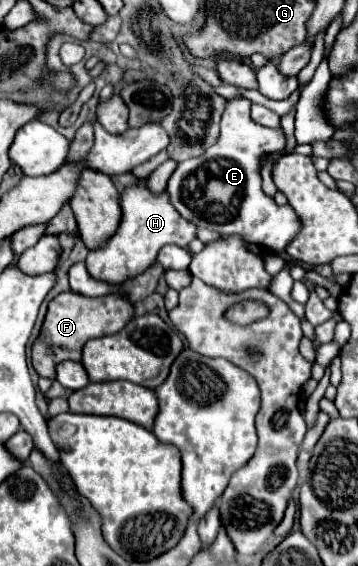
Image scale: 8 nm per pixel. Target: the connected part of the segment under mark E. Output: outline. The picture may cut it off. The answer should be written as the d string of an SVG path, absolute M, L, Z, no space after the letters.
M244 97L228 99L220 123L220 137L216 145L208 147L202 157L178 163L168 179L166 191L172 207L190 223L212 229L220 235L236 233L258 247L284 251L300 225L290 205L278 207L272 197L264 195L258 173L258 159L286 147L282 127L268 129L252 121L250 101Z

